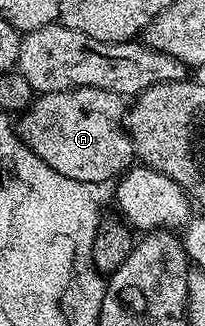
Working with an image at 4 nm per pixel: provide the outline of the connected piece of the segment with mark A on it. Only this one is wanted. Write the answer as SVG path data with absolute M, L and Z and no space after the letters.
M70 89L45 93L36 96L30 107L18 114L17 132L21 140L45 163L49 163L53 171L69 179L93 183L99 187L102 186L102 181L114 182L123 177L136 160L135 145L131 142L131 134L125 128L123 101L124 98L120 94L110 93L104 89Z

